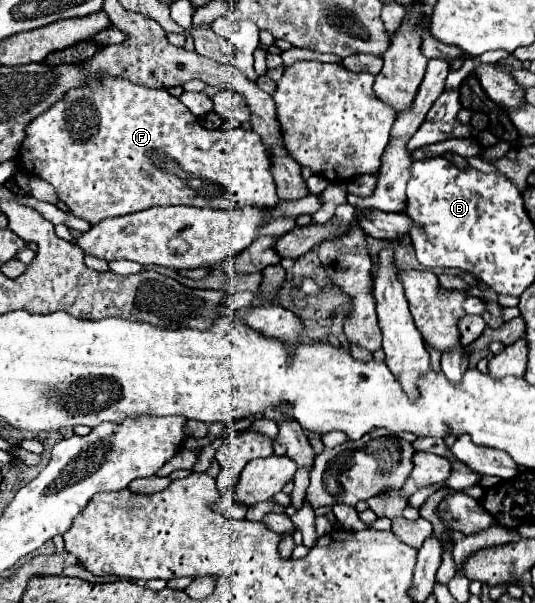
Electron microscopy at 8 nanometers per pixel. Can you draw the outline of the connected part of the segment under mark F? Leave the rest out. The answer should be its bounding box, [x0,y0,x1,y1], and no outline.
[20,78,278,224]

